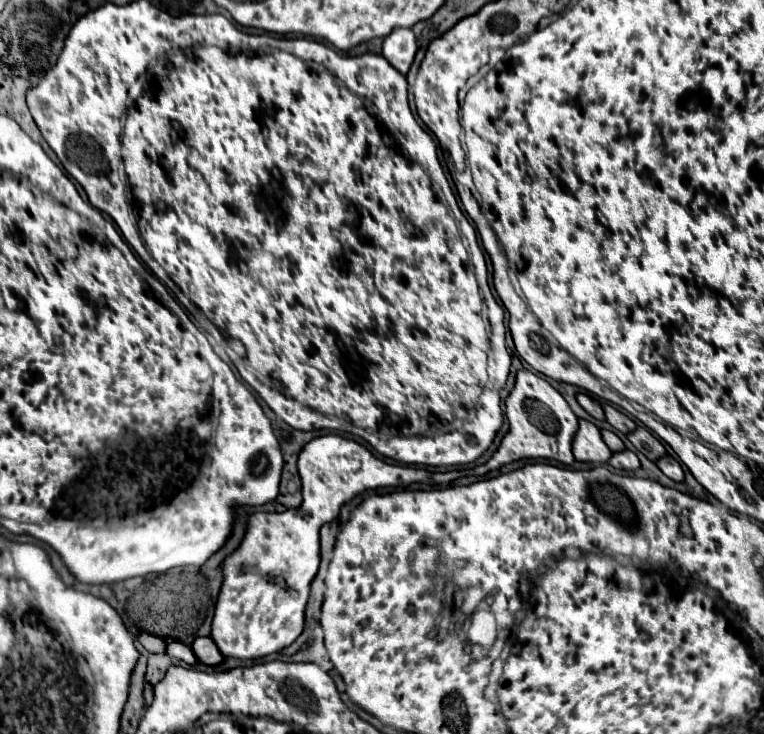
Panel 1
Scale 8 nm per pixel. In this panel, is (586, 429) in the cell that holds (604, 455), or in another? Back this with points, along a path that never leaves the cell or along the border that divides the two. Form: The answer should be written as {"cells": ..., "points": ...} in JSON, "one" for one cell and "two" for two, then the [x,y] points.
{"cells":"one","points":[[595,442]]}

